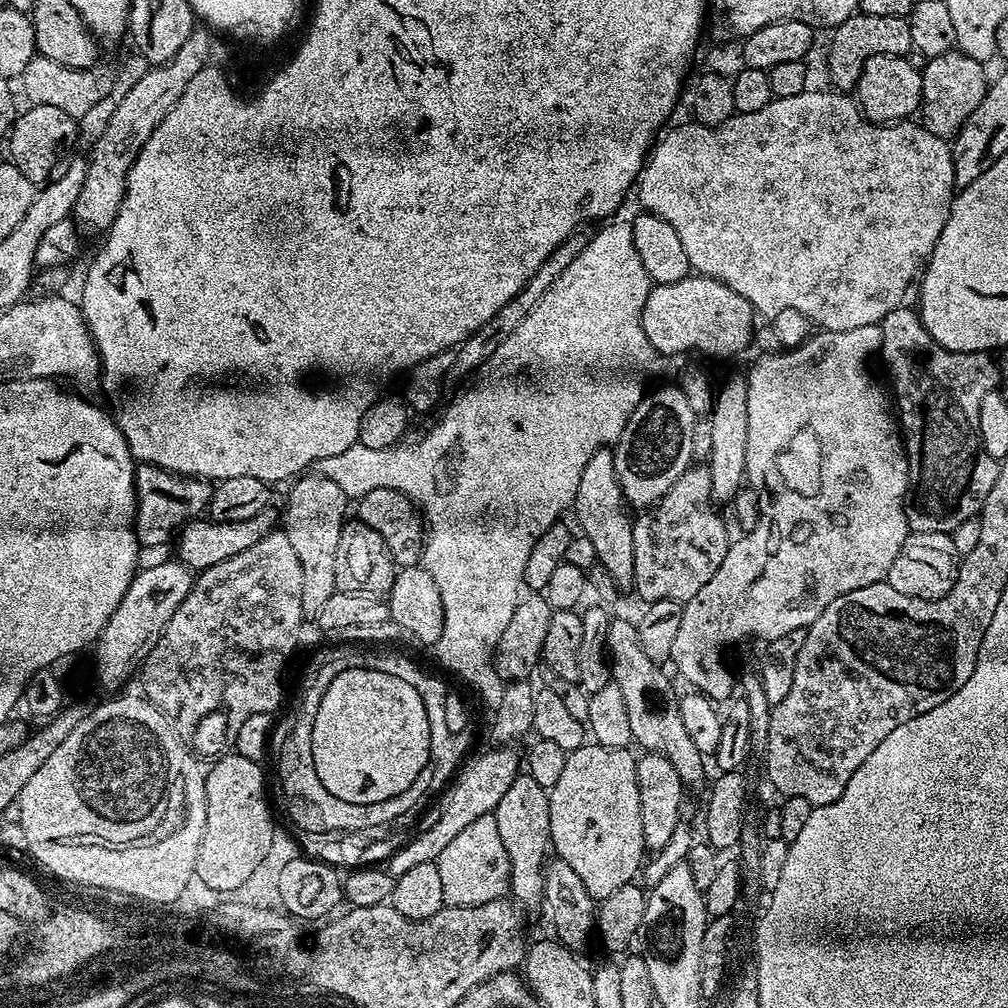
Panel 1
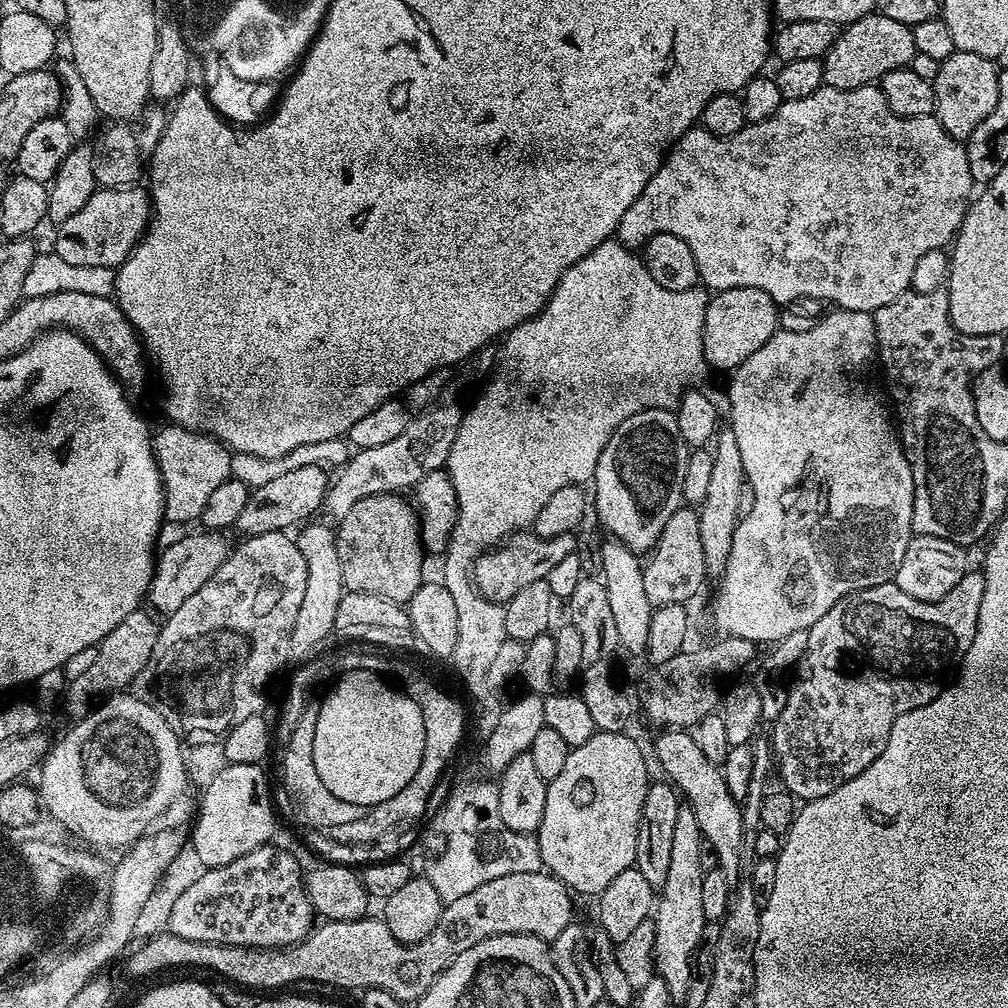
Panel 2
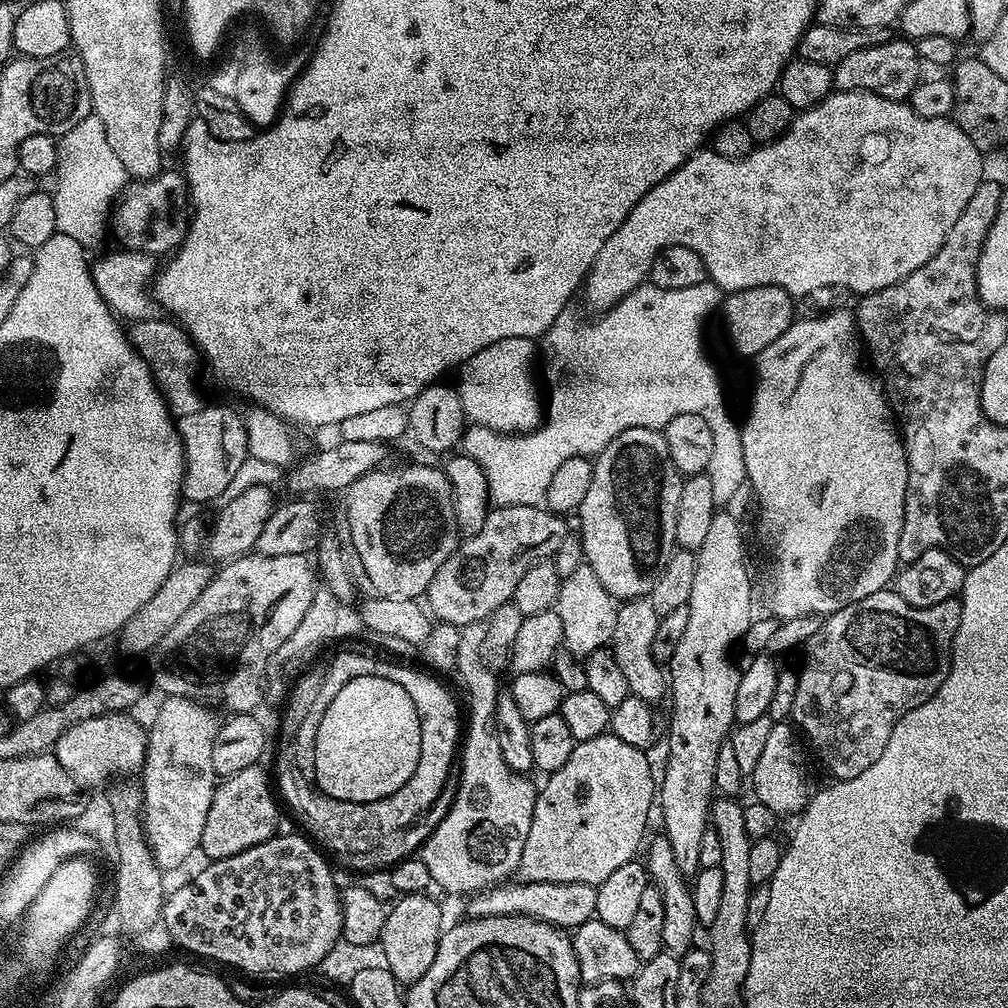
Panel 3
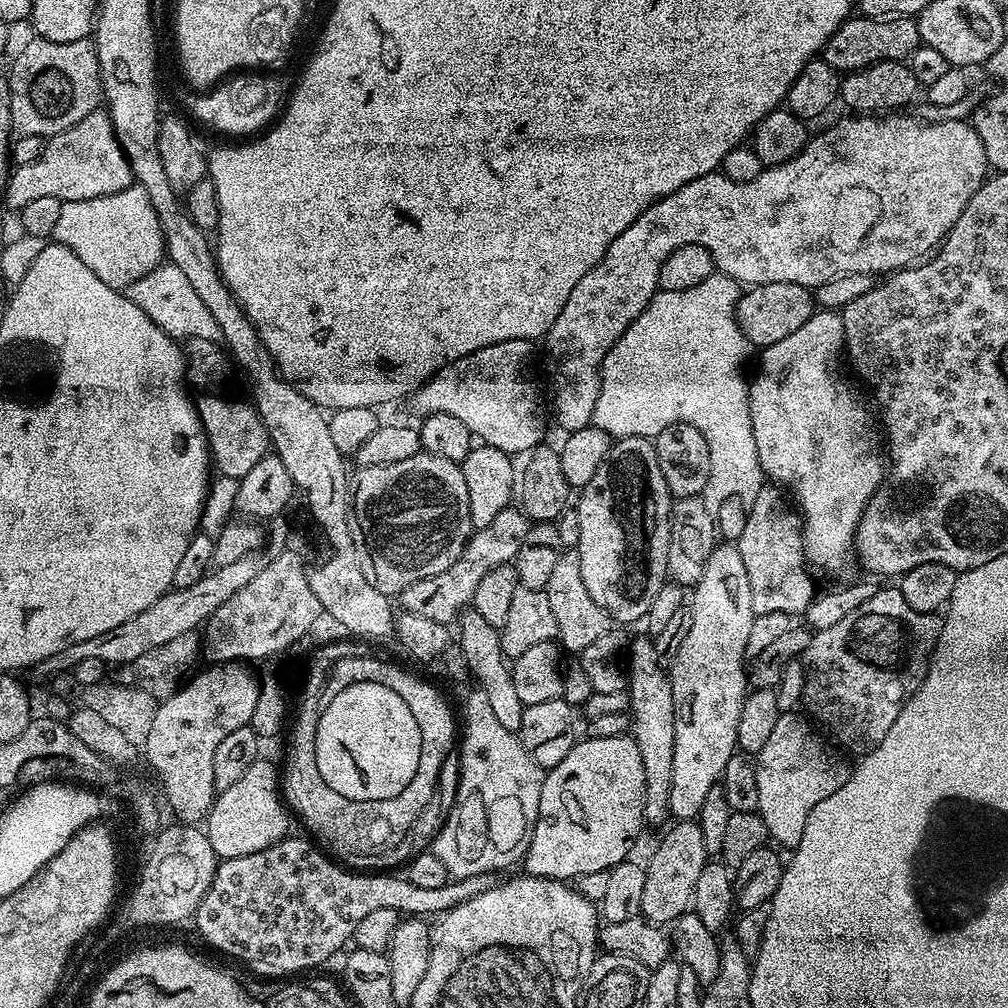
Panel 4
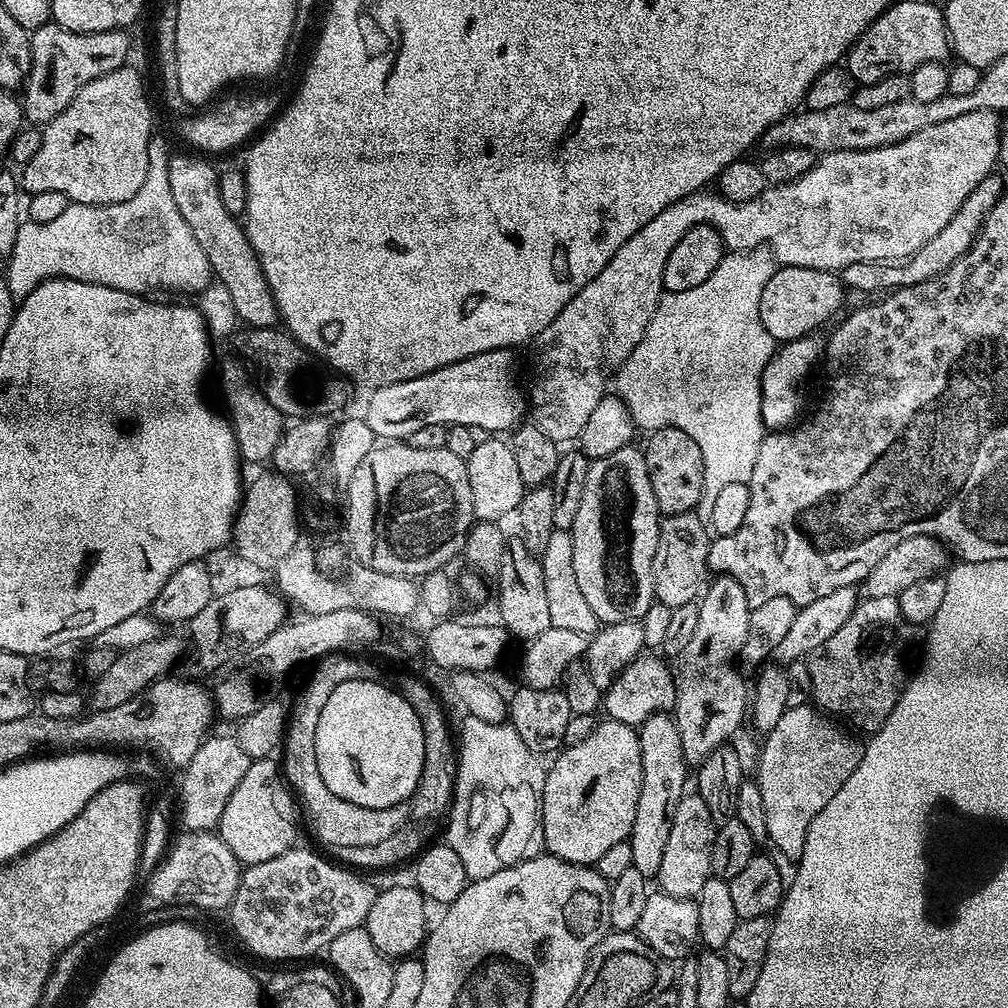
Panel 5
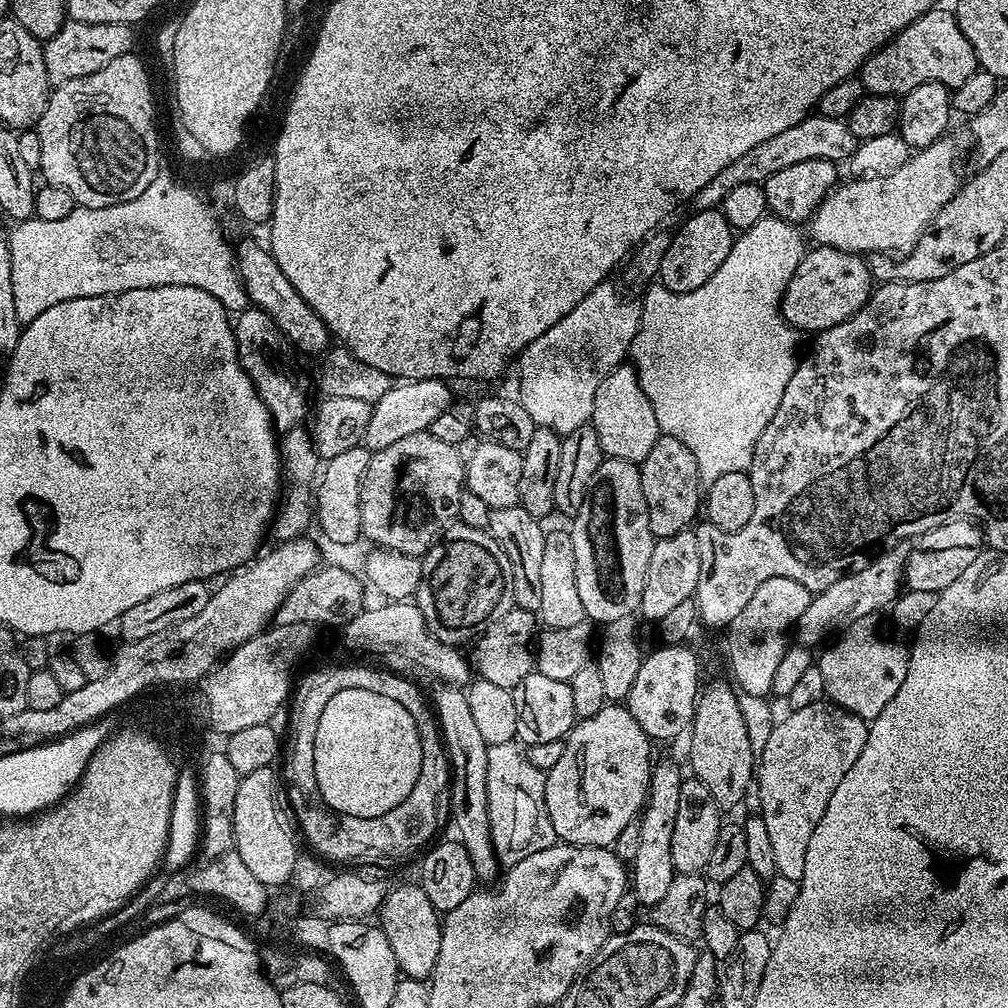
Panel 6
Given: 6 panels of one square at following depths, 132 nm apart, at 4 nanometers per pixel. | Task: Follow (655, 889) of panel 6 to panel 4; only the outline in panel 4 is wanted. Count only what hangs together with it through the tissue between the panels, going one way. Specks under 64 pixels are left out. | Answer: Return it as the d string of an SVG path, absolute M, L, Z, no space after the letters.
M651 639L631 641L626 652L628 706L630 709L630 735L642 754L642 767L646 770L646 806L644 818L649 825L669 819L670 777L674 771L674 690L671 675L656 654Z

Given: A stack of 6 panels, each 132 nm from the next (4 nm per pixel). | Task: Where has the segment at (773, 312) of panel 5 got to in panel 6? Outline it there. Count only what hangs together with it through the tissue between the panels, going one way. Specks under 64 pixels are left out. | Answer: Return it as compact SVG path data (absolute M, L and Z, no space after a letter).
M812 246L805 251L802 262L798 262L798 270L794 270L794 274L790 278L790 282L786 286L784 296L780 299L780 313L784 315L784 321L787 324L791 324L793 328L799 330L801 333L815 334L818 332L825 332L830 326L838 326L838 322L846 322L846 318L850 318L858 310L862 310L864 303L868 301L868 297L872 295L874 291L874 281L872 278L872 270L869 261L865 259L863 255L855 252L843 252L837 248L826 248L823 246Z

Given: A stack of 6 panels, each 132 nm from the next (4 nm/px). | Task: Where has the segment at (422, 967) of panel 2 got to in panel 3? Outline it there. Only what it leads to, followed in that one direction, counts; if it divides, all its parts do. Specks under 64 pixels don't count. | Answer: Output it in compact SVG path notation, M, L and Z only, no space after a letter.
M504 882L471 897L467 915L477 916L533 916L558 928L574 930L579 924L596 916L597 885L582 882Z

